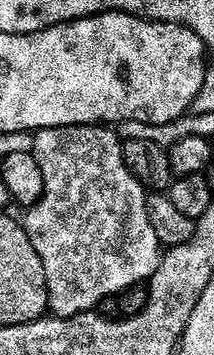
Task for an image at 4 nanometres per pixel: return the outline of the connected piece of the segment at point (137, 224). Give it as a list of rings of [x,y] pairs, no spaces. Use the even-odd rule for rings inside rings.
[[[105,124],[95,126],[64,126],[63,128],[47,128],[38,130],[32,135],[33,154],[39,164],[40,171],[43,172],[43,194],[34,206],[28,207],[26,218],[23,218],[23,225],[31,244],[35,244],[35,252],[43,260],[43,268],[47,272],[47,288],[49,289],[49,310],[58,318],[74,318],[76,314],[88,314],[96,311],[101,305],[101,301],[107,296],[123,292],[132,286],[140,286],[148,283],[153,273],[161,267],[163,257],[163,243],[159,236],[155,234],[151,226],[151,219],[148,216],[148,200],[150,195],[146,187],[137,178],[131,168],[124,162],[124,146],[122,135],[117,134],[116,129]]]

